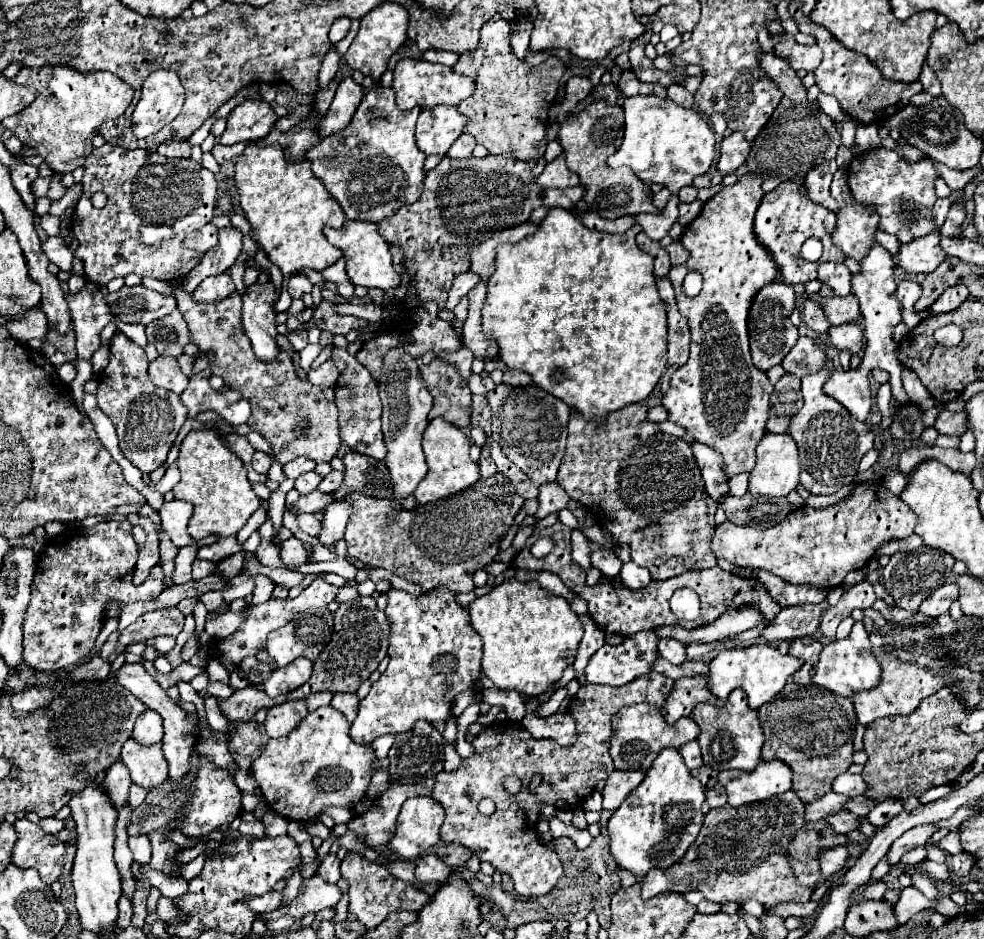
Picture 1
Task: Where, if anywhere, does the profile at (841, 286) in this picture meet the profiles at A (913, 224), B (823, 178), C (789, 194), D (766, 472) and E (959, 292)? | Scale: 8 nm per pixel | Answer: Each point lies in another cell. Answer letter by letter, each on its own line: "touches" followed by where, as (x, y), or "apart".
A: apart
B: apart
C: touches (830, 260)
D: apart
E: apart

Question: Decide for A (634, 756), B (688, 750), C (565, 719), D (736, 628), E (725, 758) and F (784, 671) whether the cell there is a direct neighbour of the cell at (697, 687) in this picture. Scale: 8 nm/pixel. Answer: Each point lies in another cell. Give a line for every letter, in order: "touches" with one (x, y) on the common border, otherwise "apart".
A: touches (670, 722)
B: apart
C: apart
D: apart
E: touches (707, 702)
F: touches (711, 691)

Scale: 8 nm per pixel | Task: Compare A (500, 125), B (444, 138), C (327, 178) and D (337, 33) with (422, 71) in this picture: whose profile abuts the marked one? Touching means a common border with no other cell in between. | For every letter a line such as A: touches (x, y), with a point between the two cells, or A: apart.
A: touches (467, 76)
B: touches (440, 104)
C: touches (399, 107)
D: apart

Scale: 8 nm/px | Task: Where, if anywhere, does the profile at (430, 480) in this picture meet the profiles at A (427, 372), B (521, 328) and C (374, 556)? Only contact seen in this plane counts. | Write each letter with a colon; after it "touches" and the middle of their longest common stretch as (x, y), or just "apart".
A: touches (449, 422)
B: apart
C: touches (450, 495)

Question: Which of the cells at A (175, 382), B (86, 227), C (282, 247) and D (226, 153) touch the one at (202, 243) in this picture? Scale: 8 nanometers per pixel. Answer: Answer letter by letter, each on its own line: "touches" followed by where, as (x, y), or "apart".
A: apart
B: touches (189, 234)
C: apart
D: apart

